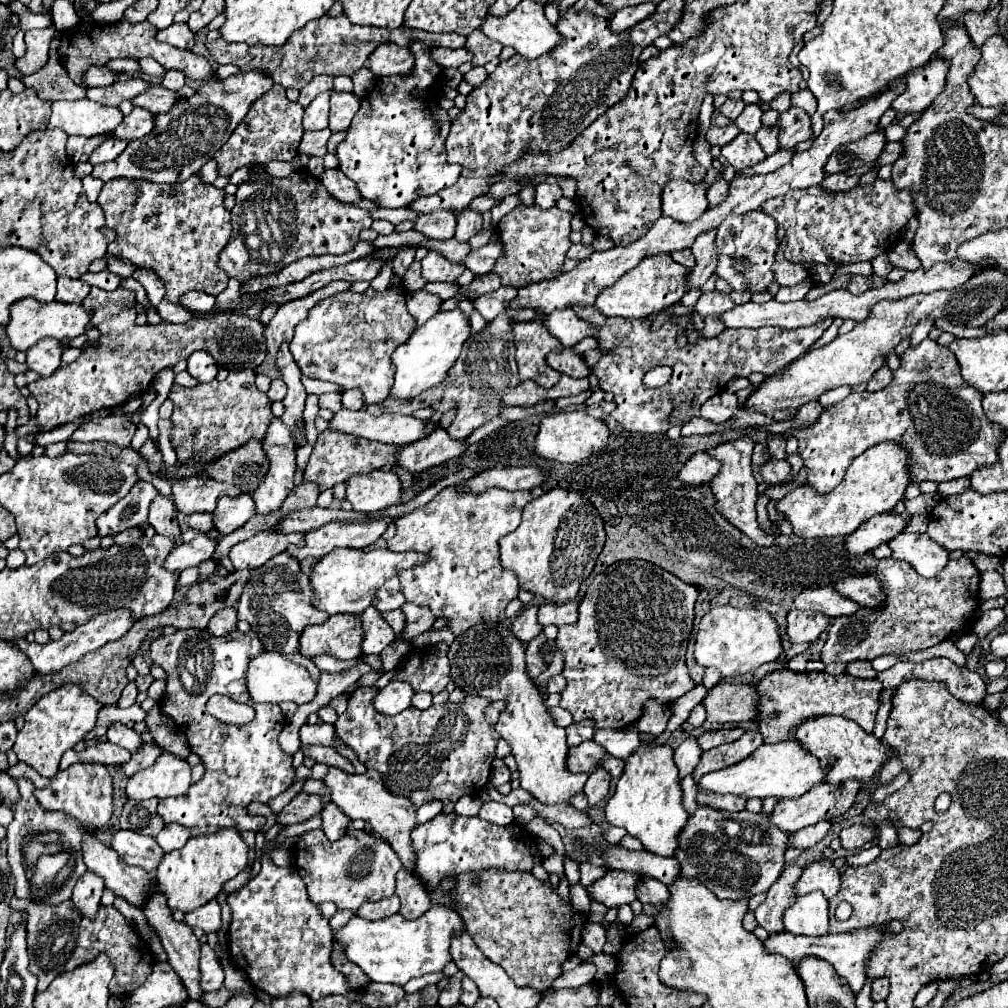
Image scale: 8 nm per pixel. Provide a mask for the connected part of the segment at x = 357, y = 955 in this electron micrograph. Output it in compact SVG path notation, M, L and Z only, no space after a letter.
M432 906L416 920L406 920L402 914L374 922L354 916L344 928L332 930L332 942L340 944L346 958L358 964L372 982L390 982L402 986L414 976L442 972L442 968L452 960L448 954L450 940L462 930L462 926L464 922L456 910Z

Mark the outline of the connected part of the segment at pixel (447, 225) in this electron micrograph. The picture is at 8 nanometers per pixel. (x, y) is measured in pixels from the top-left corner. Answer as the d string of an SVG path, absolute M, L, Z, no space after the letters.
M436 210L432 214L422 214L416 220L414 230L432 240L450 240L454 236L456 216L448 210Z

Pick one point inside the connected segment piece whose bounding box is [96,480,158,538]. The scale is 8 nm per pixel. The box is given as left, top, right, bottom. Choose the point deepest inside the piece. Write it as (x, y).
(131, 512)

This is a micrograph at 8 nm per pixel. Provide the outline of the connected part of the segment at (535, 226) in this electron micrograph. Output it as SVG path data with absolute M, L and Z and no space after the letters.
M516 206L498 222L500 242L504 246L504 254L496 260L492 272L500 274L504 286L522 288L530 282L552 280L560 276L564 258L570 242L570 212L562 212L556 206L550 210L542 210L540 206Z

